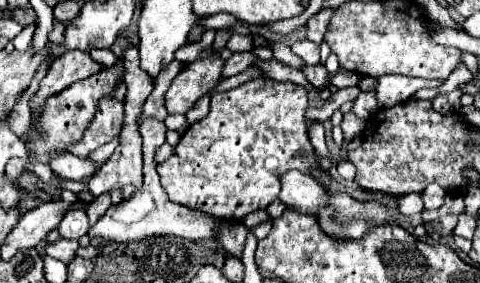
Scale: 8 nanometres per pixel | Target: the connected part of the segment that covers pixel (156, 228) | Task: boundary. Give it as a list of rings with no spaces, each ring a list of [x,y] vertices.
[[[147,117],[141,121],[139,127],[141,135],[143,135],[143,185],[141,189],[137,189],[129,199],[119,203],[117,207],[109,207],[109,211],[97,221],[97,225],[93,225],[89,229],[89,237],[105,237],[105,239],[113,239],[113,241],[139,241],[147,235],[177,235],[183,239],[191,239],[191,241],[199,241],[199,239],[215,239],[219,235],[221,223],[241,223],[247,229],[257,227],[259,223],[267,221],[269,215],[267,211],[255,211],[249,213],[245,219],[221,219],[203,211],[193,211],[189,207],[181,207],[173,201],[169,201],[169,197],[165,195],[161,183],[159,183],[159,175],[155,171],[155,151],[157,147],[161,147],[165,143],[165,125],[159,119]]]

